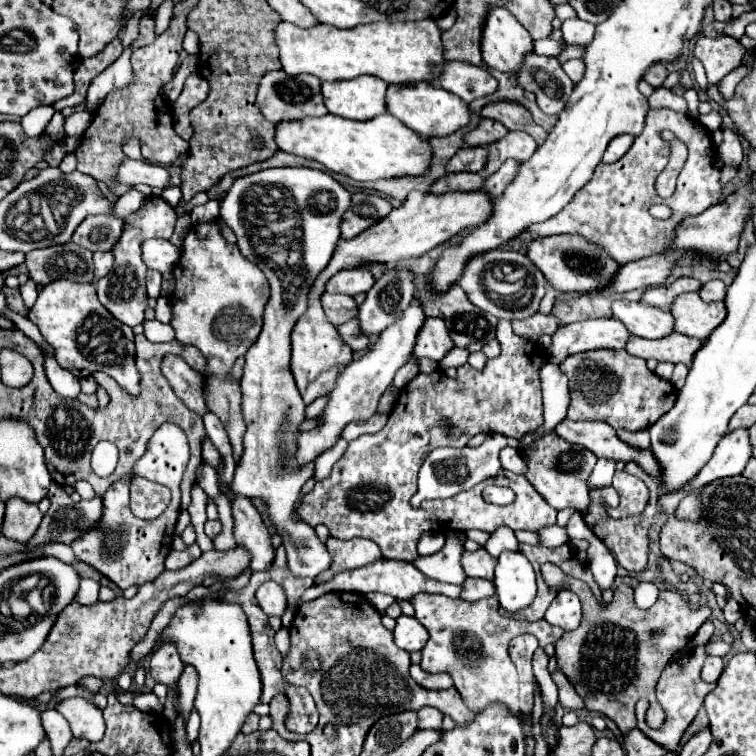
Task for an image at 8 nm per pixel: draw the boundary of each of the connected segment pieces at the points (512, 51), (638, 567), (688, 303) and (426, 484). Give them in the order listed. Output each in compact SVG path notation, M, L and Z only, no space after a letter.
M492 9L484 23L482 57L496 71L516 75L522 69L524 57L532 53L530 33L508 13L508 9Z
M630 461L626 463L626 471L636 475L638 479L642 479L648 489L650 489L650 499L648 499L648 505L644 509L642 515L636 515L636 517L622 517L622 519L612 519L608 517L607 508L617 507L619 504L619 496L614 495L615 489L607 487L606 489L598 489L598 491L590 491L590 507L584 511L584 521L586 525L594 531L594 535L604 541L604 545L612 551L612 555L616 557L616 561L626 569L626 571L642 571L646 567L646 561L648 561L648 529L650 529L650 523L656 515L656 503L658 503L658 485L652 477L648 477L638 463Z
M682 293L674 305L672 315L676 317L676 331L696 339L708 339L712 331L726 319L724 303L706 303L698 293Z
M488 435L486 441L474 449L472 447L434 449L422 463L420 477L418 477L418 495L422 499L444 499L460 491L472 489L474 485L486 481L488 477L494 477L502 467L498 461L498 453L508 445L506 441L508 439L504 435Z

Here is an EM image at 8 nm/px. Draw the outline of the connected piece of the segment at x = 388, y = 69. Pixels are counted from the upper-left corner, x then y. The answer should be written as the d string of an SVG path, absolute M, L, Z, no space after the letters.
M434 19L368 23L356 29L332 29L324 23L312 29L300 29L284 21L276 27L280 63L290 77L310 73L320 81L346 81L360 75L374 75L394 85L414 85L440 77L446 63L440 35L442 31Z

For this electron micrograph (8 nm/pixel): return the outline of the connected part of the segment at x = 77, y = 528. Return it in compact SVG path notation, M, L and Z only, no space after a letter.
M56 483L50 485L48 499L52 501L52 505L46 511L36 535L26 543L26 549L44 545L46 541L60 541L70 545L76 537L80 537L82 531L94 527L102 513L100 497L74 503Z

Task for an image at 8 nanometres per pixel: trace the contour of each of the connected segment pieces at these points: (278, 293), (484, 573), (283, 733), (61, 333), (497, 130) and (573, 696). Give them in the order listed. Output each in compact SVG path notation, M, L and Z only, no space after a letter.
M286 167L266 169L234 181L226 197L220 201L220 217L236 233L238 247L254 265L258 265L270 281L270 301L264 311L264 327L258 341L248 349L242 389L242 411L246 421L244 457L236 465L232 493L244 497L260 497L268 505L270 519L288 553L288 567L298 577L316 577L330 569L332 557L310 525L296 521L294 503L302 485L310 479L314 463L296 469L296 437L298 425L304 421L304 401L292 381L288 369L292 325L308 307L308 289L312 281L328 265L336 243L340 241L342 213L348 209L350 193L328 173Z
M478 549L474 553L464 551L460 563L462 563L462 569L464 569L466 577L476 577L476 579L492 581L496 559L486 549Z
M276 695L270 701L270 717L272 717L272 729L286 741L294 741L294 733L286 729L286 715L288 715L288 699L284 695Z
M52 281L52 285L40 289L28 319L40 329L44 341L52 345L56 359L64 369L78 377L90 377L96 371L104 371L120 385L120 389L132 397L140 395L140 373L136 369L132 329L110 315L98 301L96 287L74 281Z
M484 119L484 121L480 121L478 129L470 131L466 135L466 143L470 147L488 147L488 145L500 141L506 133L508 133L508 129L504 129L504 125L500 125L498 121Z
M560 669L556 673L552 673L552 679L558 687L558 693L560 693L560 705L568 711L580 711L584 709L584 701L580 699L580 695L572 689L572 683L564 677L564 673L560 673Z

